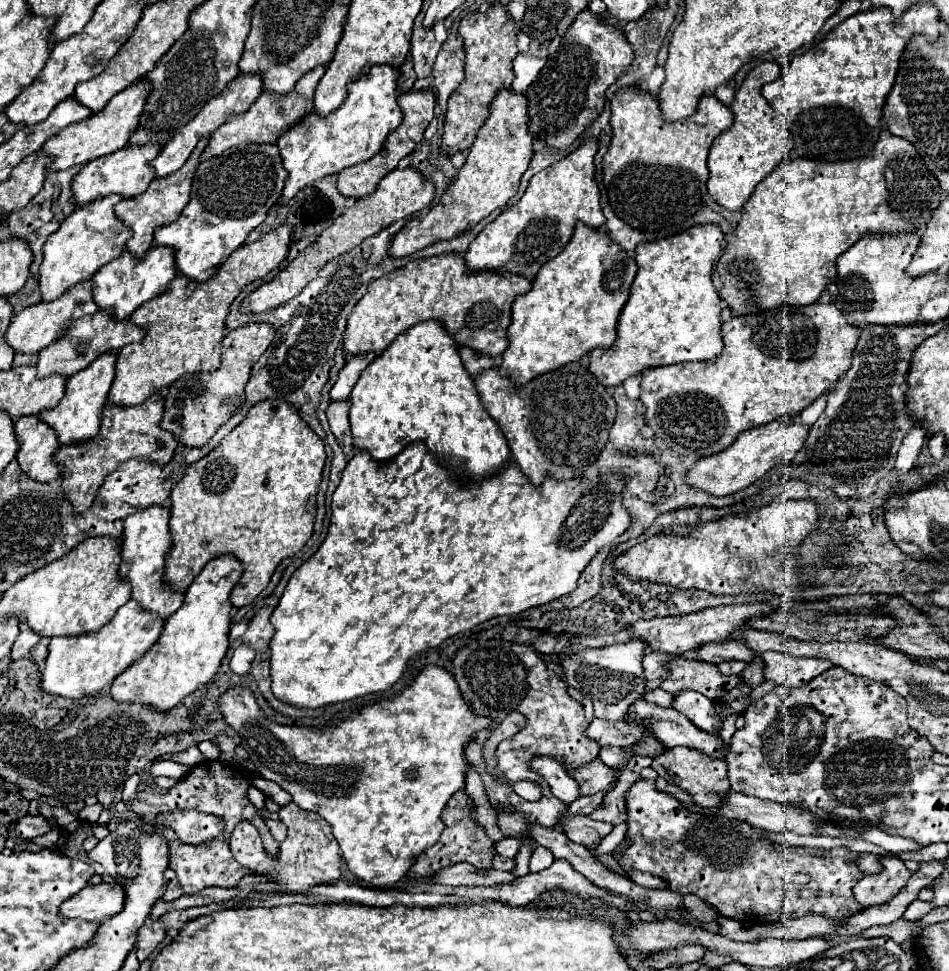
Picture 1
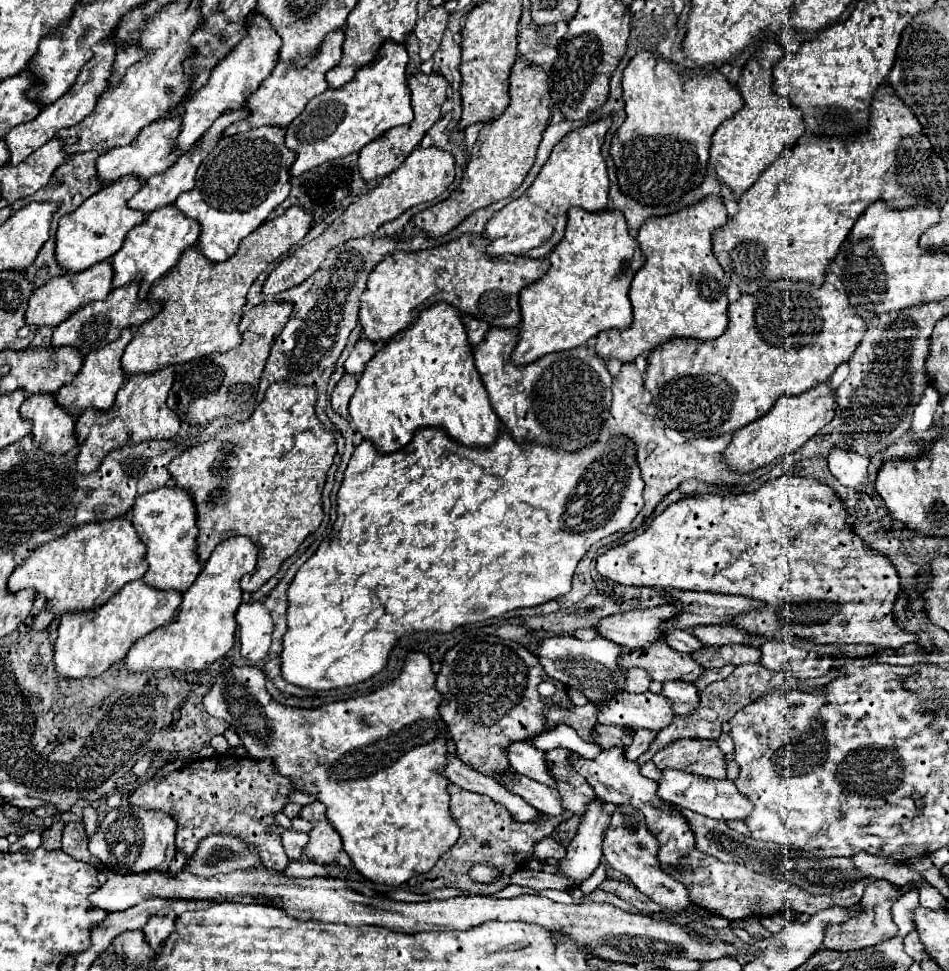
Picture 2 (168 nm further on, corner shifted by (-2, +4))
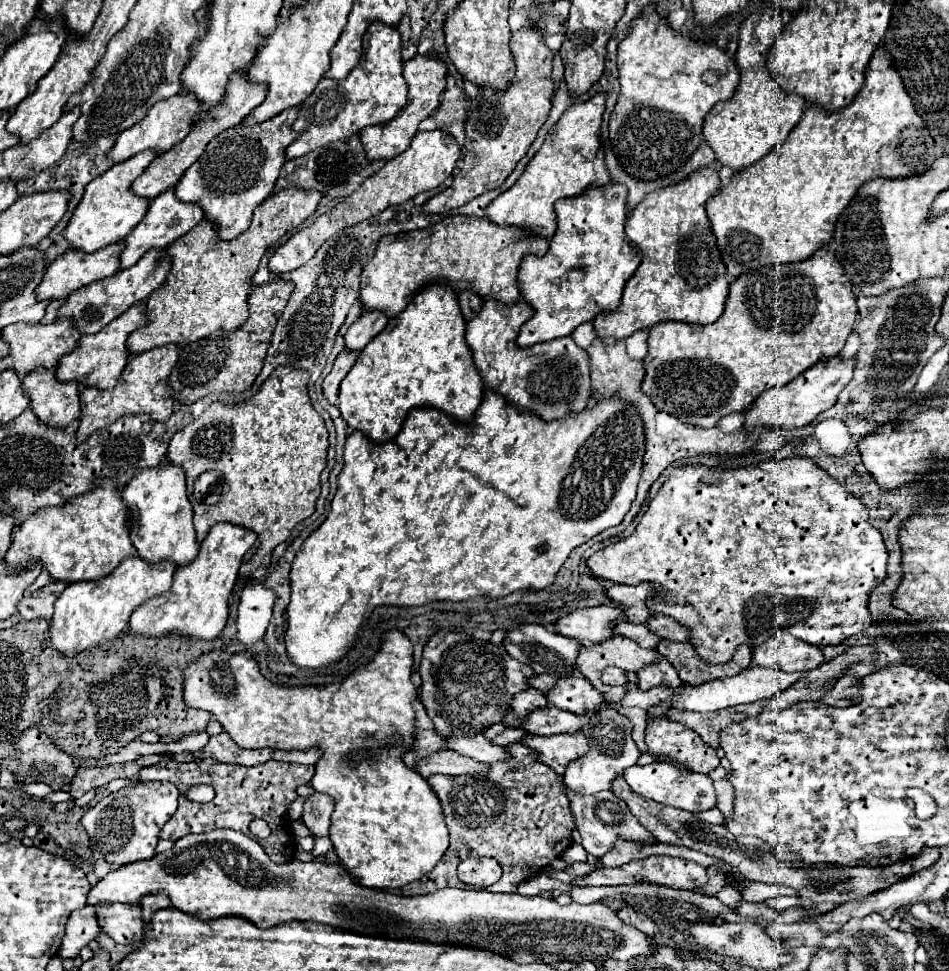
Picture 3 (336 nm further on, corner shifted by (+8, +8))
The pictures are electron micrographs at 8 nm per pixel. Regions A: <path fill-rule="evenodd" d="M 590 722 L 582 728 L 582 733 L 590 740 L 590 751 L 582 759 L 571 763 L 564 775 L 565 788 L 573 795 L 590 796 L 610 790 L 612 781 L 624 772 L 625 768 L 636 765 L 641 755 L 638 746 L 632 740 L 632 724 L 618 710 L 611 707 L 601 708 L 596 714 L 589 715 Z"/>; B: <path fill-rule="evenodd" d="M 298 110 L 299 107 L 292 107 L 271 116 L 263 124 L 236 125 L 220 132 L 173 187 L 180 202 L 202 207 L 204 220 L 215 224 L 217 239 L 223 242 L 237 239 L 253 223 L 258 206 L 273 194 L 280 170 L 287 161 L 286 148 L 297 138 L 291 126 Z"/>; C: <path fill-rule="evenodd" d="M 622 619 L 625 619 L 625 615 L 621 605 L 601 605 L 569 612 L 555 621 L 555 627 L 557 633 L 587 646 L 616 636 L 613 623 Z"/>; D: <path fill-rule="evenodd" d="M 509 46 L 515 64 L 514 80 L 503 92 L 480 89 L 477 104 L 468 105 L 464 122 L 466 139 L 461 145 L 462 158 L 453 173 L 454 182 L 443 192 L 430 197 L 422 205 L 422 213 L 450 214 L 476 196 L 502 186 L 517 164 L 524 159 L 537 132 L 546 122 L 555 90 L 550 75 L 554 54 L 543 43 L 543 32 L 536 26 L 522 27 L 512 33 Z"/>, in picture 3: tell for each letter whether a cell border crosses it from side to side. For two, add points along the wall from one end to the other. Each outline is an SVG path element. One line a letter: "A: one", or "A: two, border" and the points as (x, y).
A: one
B: one
C: one
D: one

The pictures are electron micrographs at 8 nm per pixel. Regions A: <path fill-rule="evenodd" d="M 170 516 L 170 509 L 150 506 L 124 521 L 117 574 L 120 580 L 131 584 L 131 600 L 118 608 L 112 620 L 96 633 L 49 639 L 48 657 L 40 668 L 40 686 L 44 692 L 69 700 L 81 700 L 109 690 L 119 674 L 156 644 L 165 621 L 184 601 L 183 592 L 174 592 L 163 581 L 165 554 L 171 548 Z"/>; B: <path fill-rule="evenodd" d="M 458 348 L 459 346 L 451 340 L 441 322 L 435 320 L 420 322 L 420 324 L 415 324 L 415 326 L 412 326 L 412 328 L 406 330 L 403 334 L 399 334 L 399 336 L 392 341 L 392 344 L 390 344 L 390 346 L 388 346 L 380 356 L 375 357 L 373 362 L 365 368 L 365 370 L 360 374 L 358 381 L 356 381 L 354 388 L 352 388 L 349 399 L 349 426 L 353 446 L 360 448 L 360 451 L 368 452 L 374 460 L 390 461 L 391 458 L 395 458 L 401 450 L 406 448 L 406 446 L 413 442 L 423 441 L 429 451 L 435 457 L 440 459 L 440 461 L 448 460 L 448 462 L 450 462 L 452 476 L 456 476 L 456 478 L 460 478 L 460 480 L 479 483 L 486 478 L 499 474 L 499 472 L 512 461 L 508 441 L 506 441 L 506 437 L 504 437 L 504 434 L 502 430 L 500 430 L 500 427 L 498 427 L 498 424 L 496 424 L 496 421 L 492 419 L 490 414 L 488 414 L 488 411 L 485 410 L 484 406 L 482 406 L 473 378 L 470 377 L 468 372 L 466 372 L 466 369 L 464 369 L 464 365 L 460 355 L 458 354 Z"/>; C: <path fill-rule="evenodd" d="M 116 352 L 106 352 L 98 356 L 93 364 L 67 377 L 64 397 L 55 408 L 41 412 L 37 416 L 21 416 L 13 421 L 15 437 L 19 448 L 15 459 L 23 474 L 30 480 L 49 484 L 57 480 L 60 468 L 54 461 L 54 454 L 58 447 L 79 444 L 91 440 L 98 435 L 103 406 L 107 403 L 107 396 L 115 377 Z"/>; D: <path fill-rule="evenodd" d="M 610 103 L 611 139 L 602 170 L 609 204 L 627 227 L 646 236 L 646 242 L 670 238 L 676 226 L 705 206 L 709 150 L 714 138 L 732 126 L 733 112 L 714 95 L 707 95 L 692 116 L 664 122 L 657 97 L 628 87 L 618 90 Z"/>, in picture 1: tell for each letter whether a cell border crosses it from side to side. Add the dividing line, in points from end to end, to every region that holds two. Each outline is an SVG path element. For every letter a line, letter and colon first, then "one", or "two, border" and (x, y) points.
A: two, border (131, 600), (133, 599), (143, 609), (155, 612), (164, 621)
B: one
C: two, border (37, 416), (53, 429), (59, 446)
D: one

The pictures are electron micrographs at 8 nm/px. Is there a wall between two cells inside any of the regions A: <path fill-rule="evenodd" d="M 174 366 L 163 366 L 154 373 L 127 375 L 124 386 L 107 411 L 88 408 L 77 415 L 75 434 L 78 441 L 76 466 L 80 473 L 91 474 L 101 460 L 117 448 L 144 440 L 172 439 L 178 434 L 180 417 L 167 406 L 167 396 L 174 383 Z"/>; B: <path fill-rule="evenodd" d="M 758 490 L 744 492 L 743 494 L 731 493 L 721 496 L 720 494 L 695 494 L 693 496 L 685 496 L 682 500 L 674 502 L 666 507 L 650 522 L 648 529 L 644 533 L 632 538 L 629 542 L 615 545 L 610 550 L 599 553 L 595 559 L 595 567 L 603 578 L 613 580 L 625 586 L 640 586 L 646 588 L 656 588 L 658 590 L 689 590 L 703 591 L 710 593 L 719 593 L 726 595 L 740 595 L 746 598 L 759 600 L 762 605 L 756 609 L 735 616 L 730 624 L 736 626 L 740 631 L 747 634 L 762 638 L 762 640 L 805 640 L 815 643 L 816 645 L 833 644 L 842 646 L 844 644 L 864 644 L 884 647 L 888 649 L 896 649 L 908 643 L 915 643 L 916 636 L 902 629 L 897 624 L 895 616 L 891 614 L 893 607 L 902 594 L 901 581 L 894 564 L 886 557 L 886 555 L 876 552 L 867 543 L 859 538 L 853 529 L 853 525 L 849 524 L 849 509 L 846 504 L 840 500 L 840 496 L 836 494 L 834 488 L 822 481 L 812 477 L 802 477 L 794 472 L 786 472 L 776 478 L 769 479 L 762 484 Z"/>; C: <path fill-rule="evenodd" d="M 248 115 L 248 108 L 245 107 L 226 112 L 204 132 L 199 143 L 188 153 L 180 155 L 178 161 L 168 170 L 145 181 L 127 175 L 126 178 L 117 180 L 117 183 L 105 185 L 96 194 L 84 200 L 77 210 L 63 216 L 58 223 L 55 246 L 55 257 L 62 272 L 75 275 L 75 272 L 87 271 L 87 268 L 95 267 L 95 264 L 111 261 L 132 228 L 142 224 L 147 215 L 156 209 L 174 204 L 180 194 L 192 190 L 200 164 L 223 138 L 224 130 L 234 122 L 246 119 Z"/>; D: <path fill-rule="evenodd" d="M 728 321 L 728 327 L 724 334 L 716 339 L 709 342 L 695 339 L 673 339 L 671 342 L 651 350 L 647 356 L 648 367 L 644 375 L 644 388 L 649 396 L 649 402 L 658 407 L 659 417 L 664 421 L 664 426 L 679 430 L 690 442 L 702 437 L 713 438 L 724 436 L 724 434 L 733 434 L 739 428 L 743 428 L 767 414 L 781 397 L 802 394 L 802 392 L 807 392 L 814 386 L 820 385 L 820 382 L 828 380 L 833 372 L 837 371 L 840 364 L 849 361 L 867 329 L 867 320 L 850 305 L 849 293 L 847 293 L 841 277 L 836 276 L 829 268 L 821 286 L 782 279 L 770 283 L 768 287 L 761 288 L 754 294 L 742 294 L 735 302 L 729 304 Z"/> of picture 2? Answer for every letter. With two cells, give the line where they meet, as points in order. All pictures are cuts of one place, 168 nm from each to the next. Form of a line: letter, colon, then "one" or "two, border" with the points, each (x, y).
A: one
B: one
C: two, border (143, 181), (126, 202), (130, 207), (140, 210), (146, 215)
D: one

